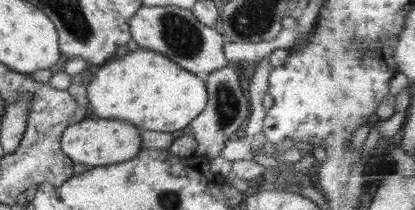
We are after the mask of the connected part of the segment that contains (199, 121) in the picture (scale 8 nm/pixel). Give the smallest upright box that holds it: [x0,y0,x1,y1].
[187,66,251,161]

